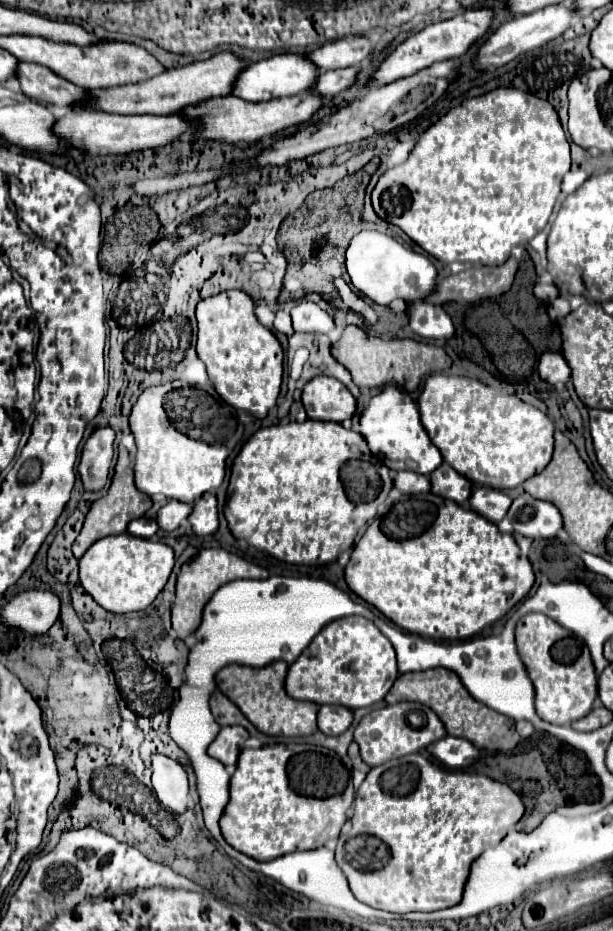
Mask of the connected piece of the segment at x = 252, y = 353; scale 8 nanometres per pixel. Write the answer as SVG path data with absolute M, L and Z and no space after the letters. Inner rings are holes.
M225 290L197 304L197 354L207 366L209 380L233 408L265 418L275 408L283 380L283 348L275 334L253 314L253 300L243 290Z

